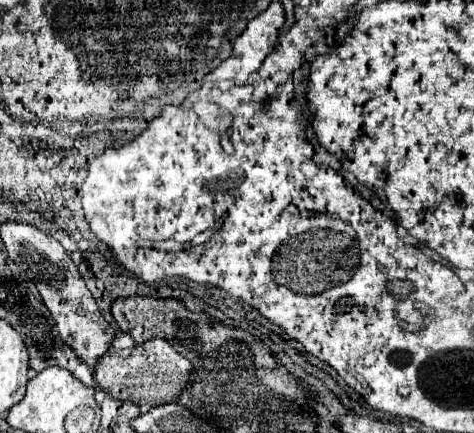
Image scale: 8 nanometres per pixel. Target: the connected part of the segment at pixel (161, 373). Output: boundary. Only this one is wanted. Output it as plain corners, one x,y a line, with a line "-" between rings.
151,339
143,345
135,345
123,351
107,351
99,369
95,369
95,389
103,389
111,399
135,403
135,405
165,405
179,399
183,387
189,381
191,363
177,353
167,341

